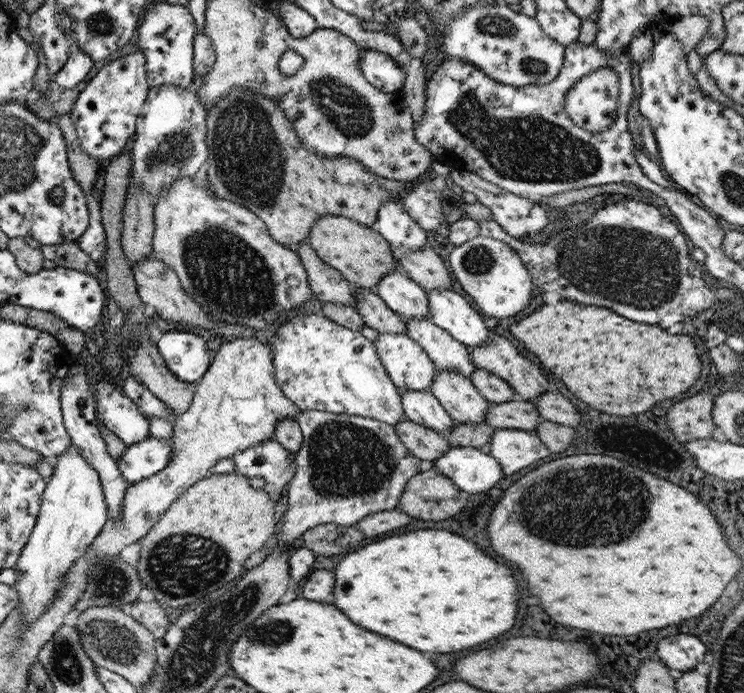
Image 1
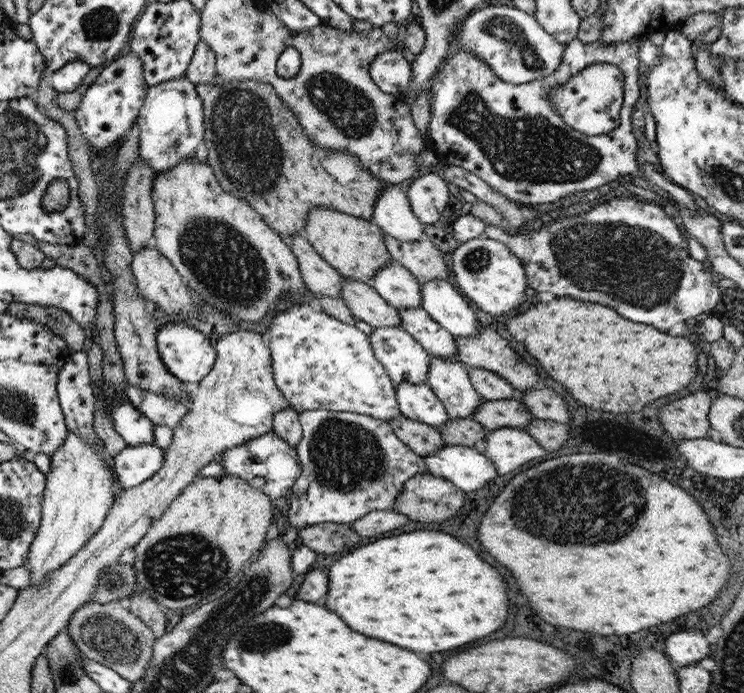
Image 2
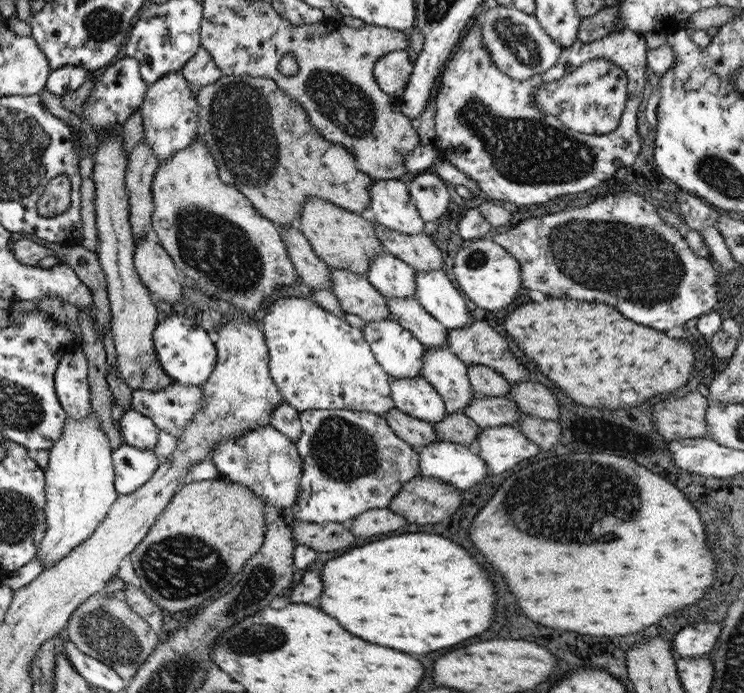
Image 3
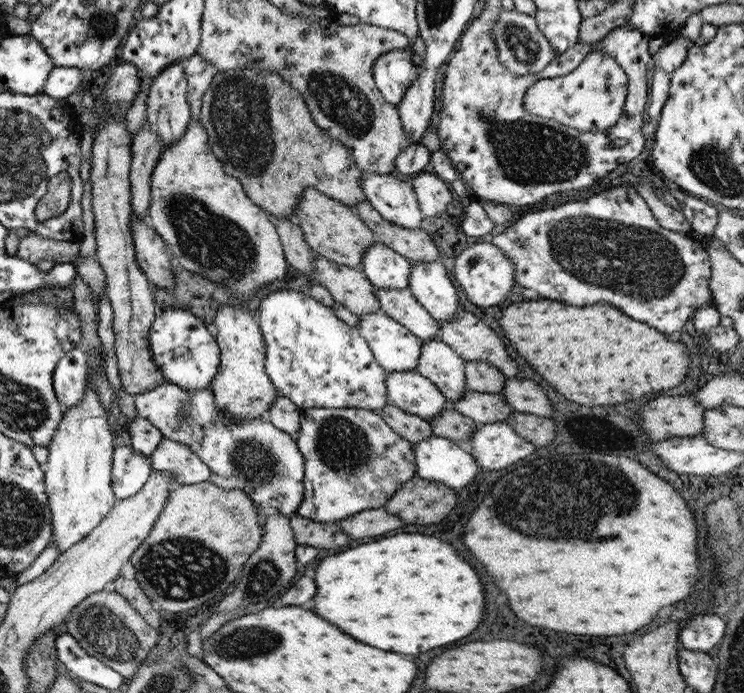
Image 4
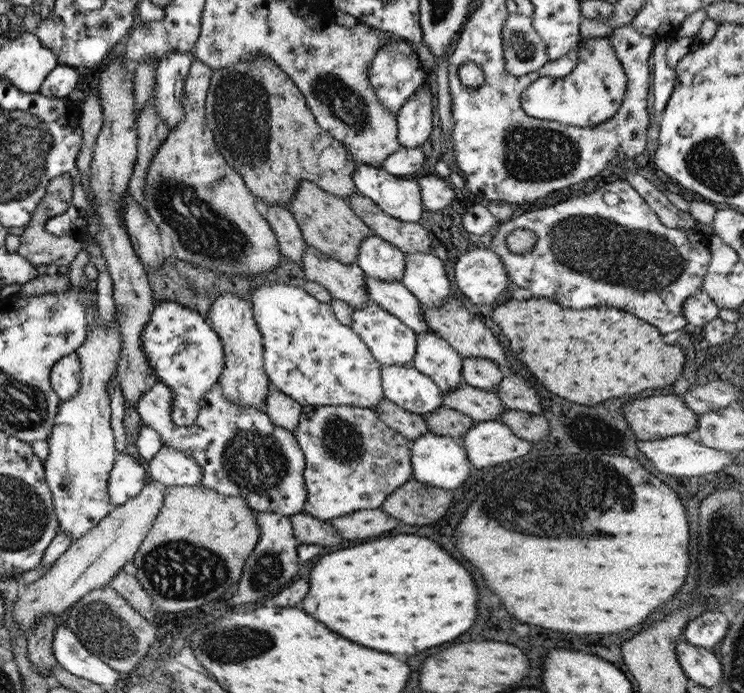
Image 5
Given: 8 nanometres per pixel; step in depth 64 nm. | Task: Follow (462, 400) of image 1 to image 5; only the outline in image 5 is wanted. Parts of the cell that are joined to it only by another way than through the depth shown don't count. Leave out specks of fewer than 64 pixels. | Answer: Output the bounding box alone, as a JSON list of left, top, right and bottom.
[411,334,461,394]

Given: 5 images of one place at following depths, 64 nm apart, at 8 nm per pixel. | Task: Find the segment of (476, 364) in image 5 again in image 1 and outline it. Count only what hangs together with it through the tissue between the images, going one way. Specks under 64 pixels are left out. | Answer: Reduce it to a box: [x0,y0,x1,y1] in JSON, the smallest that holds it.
[469,369,517,404]

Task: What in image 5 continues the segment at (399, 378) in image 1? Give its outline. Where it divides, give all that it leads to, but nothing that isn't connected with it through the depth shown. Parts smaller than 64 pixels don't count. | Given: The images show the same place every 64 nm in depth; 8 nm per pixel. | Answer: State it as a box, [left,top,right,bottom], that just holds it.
[350,302,415,366]

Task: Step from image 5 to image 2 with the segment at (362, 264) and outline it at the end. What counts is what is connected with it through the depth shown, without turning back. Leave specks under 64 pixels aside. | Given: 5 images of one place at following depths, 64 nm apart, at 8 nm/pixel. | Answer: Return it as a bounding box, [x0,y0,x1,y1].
[369,259,422,310]

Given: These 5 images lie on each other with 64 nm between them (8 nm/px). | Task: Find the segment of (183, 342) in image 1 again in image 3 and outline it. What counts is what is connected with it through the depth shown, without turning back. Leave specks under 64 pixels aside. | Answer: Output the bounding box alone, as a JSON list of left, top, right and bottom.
[152,313,217,387]

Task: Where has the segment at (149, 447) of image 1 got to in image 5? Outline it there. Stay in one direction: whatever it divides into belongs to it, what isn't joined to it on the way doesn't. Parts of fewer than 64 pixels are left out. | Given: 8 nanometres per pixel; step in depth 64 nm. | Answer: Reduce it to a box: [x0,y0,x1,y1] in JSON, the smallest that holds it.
[107,453,147,508]

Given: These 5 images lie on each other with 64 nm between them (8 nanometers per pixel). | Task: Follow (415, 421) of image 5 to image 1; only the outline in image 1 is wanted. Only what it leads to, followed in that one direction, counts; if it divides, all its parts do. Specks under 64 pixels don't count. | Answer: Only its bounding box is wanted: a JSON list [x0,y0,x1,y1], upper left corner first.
[393,419,449,460]

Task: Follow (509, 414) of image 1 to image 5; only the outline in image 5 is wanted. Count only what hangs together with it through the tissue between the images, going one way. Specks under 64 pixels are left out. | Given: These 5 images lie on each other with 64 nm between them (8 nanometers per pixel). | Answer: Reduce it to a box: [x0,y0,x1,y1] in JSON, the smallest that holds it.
[441,382,506,422]

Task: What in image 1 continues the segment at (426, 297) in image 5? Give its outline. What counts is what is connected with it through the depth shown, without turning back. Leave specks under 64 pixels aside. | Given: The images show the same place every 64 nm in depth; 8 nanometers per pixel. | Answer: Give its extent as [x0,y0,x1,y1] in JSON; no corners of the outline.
[427,289,491,348]

